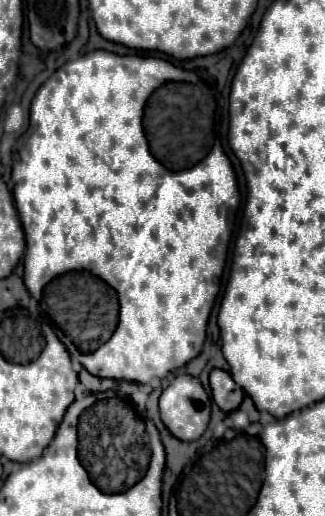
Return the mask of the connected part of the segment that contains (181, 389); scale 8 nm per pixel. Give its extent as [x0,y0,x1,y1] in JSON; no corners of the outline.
[160,374,210,440]

